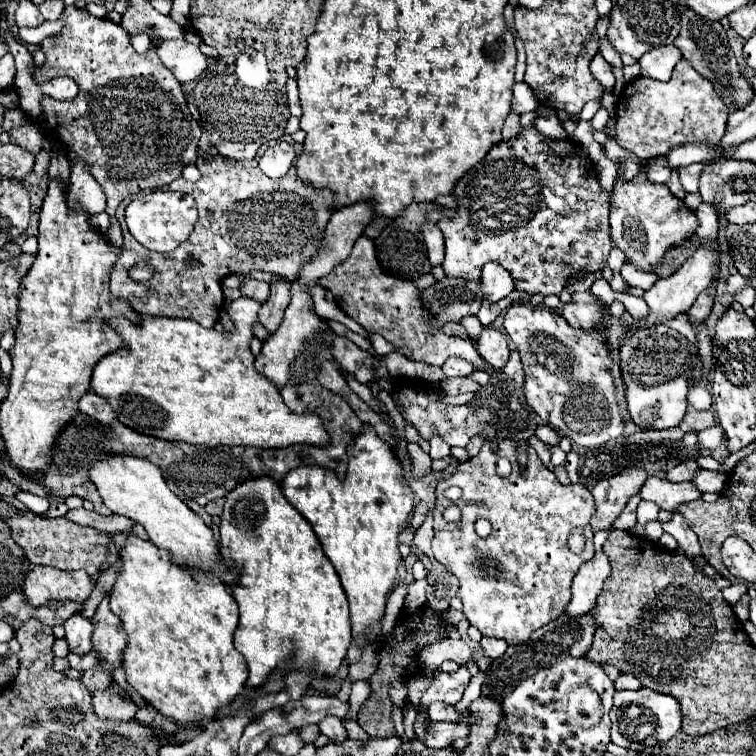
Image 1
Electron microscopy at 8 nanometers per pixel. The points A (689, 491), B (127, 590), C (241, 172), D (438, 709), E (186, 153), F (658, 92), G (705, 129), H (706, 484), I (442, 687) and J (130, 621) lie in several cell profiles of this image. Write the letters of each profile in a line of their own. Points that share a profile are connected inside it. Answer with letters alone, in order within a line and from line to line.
A
B J
C
D
E
F G
H
I

